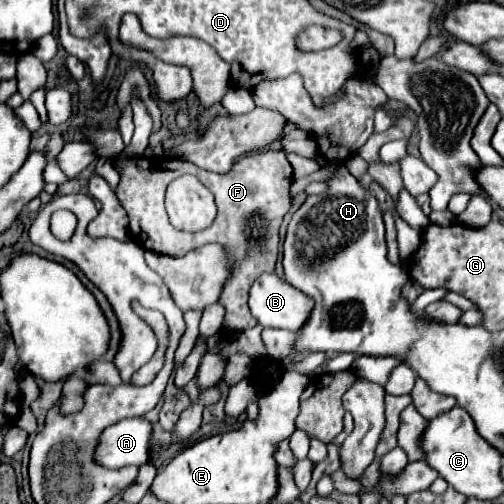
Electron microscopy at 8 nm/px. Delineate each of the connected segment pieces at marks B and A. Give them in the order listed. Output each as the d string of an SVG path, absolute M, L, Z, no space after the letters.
M263 273L249 289L249 309L259 325L289 329L295 333L297 329L301 329L305 325L309 311L313 309L313 299L309 299L299 289L291 287L285 279L277 277L275 273Z
M121 419L101 433L93 461L107 469L121 469L127 465L141 467L149 461L149 437L151 423L147 419Z

